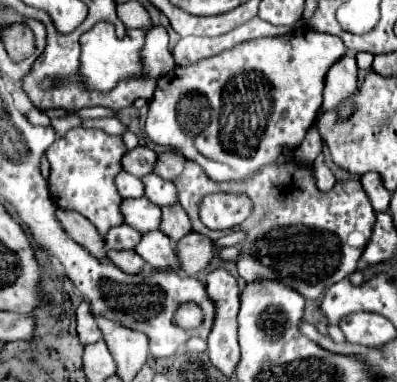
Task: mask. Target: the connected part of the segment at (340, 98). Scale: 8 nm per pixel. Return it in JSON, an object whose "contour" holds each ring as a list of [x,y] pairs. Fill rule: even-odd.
{"contour":[[[353,55],[341,57],[333,69],[329,69],[325,77],[325,93],[323,93],[323,109],[331,111],[337,105],[343,105],[341,117],[351,115],[351,105],[345,103],[351,93],[357,91],[357,63]]]}

